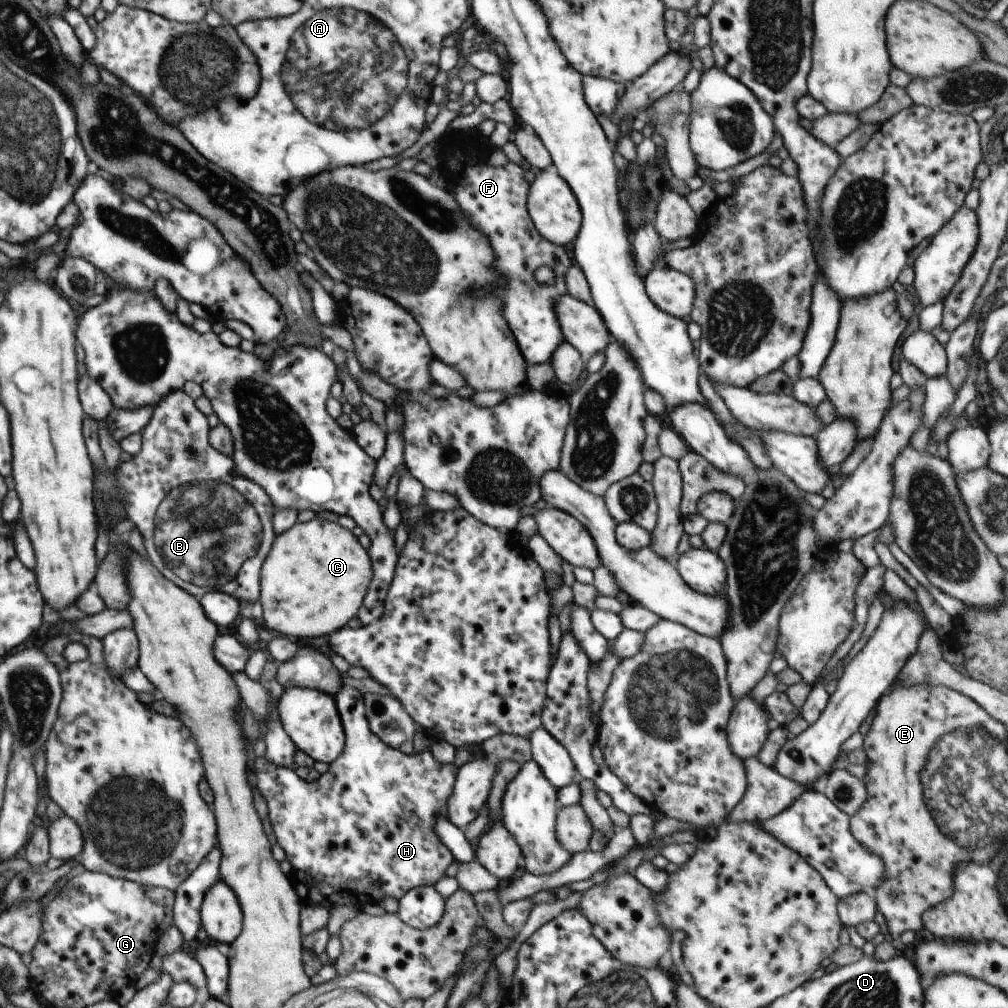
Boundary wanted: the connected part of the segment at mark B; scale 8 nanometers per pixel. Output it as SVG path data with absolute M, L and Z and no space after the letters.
M182 389L170 392L168 396L164 396L158 405L153 408L153 416L147 426L141 431L142 434L142 450L130 458L130 462L121 462L116 469L116 478L118 478L118 494L121 496L121 504L126 510L127 519L140 531L144 539L144 546L148 551L149 560L156 566L156 569L166 578L170 580L185 592L190 593L198 601L201 600L203 593L211 586L217 585L217 589L234 596L239 602L246 604L255 604L259 600L260 595L260 574L261 567L272 548L272 544L276 539L274 534L272 518L275 514L275 507L270 500L270 496L252 480L246 476L236 474L236 466L233 460L217 452L209 444L210 426L207 417L196 408L194 400L187 396Z

